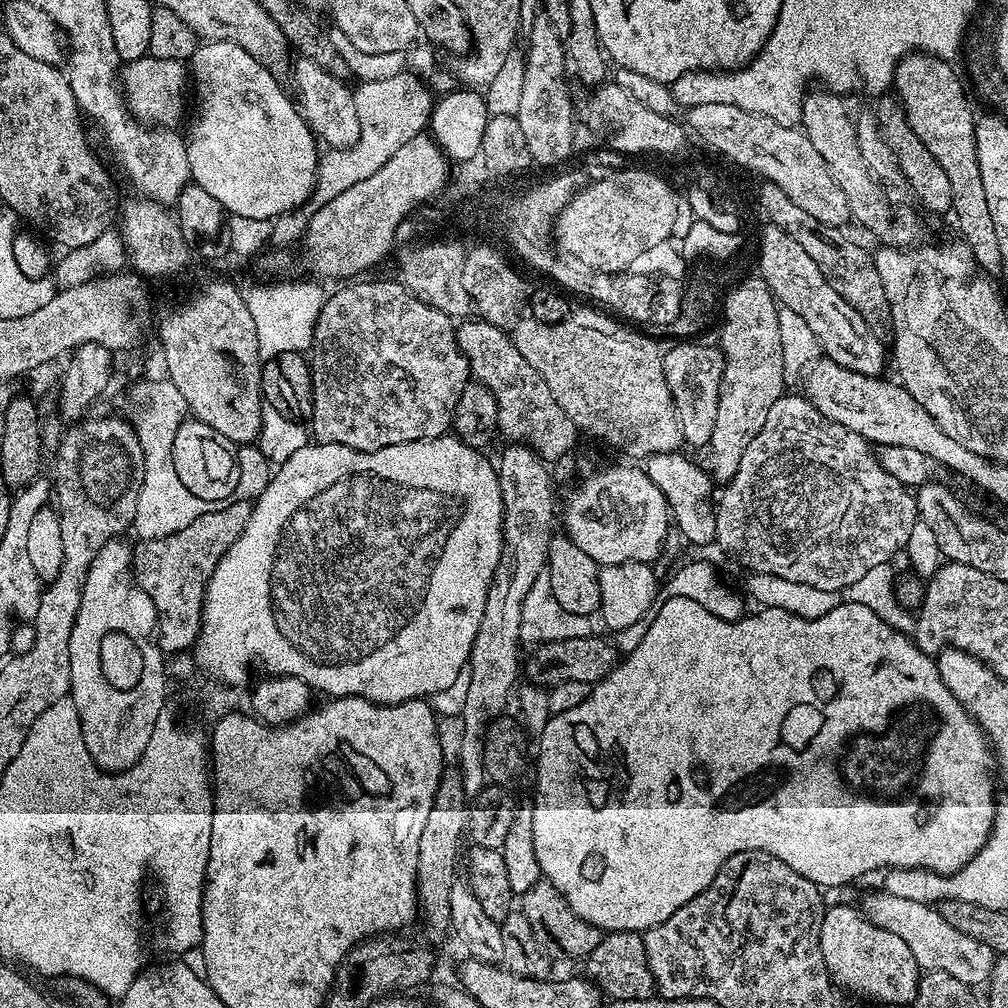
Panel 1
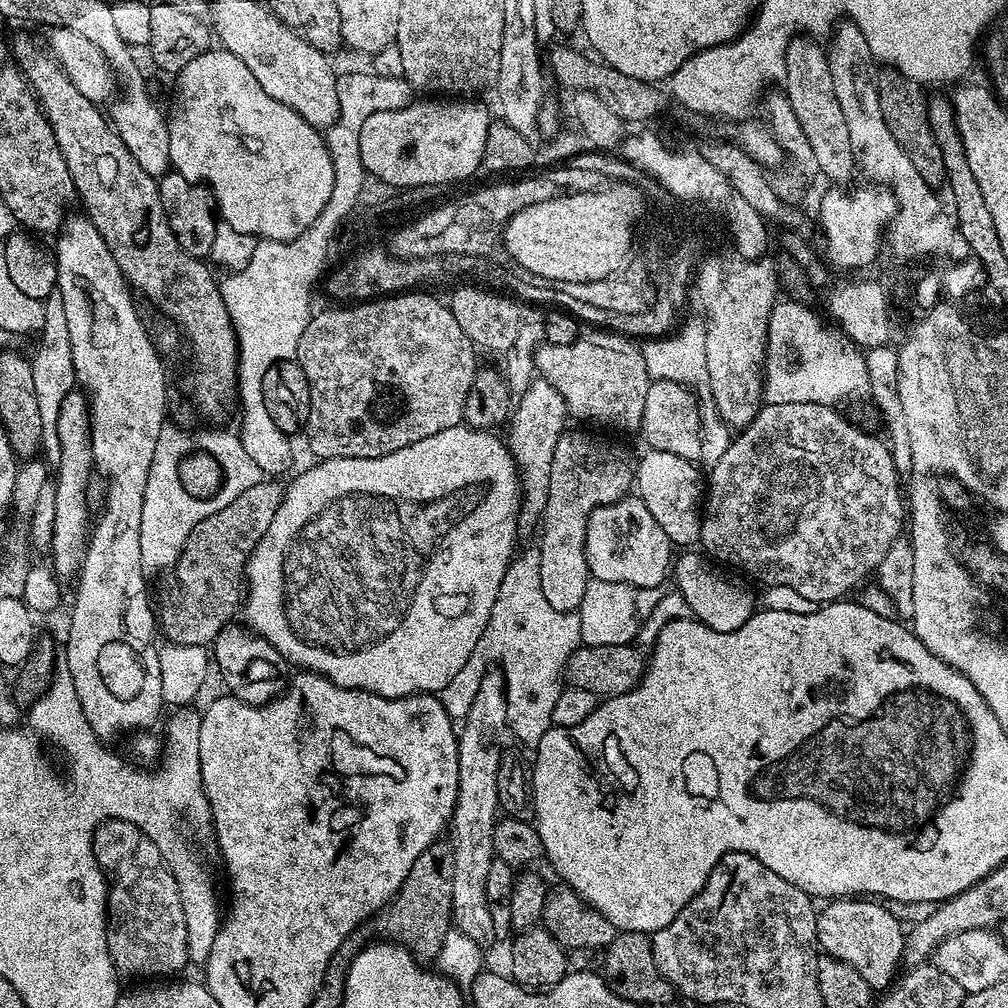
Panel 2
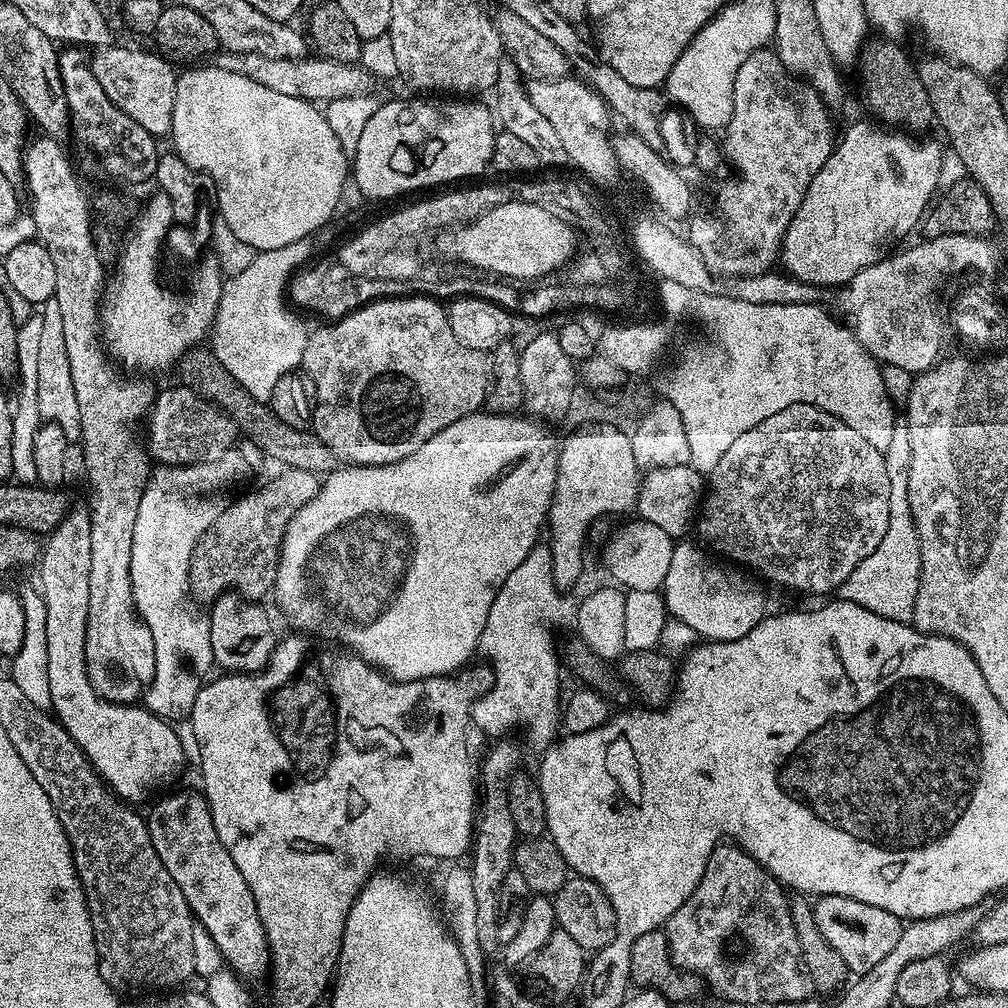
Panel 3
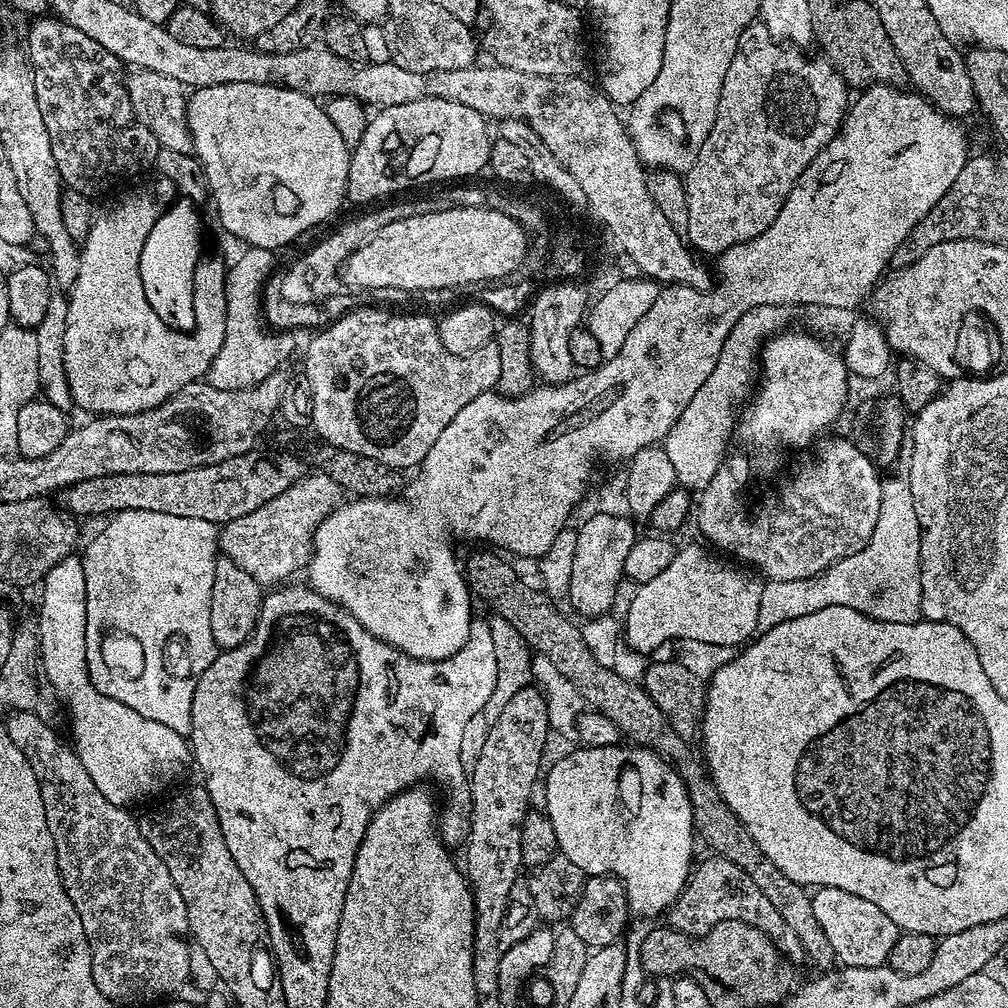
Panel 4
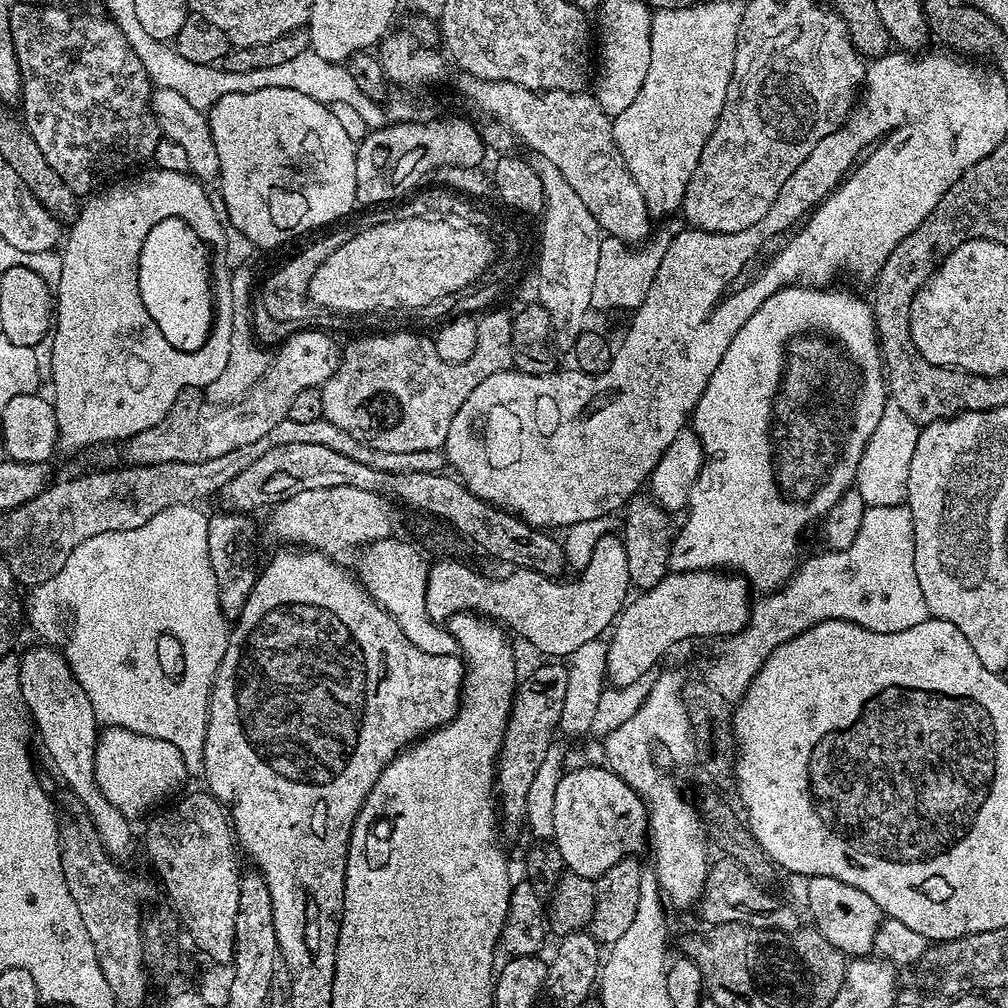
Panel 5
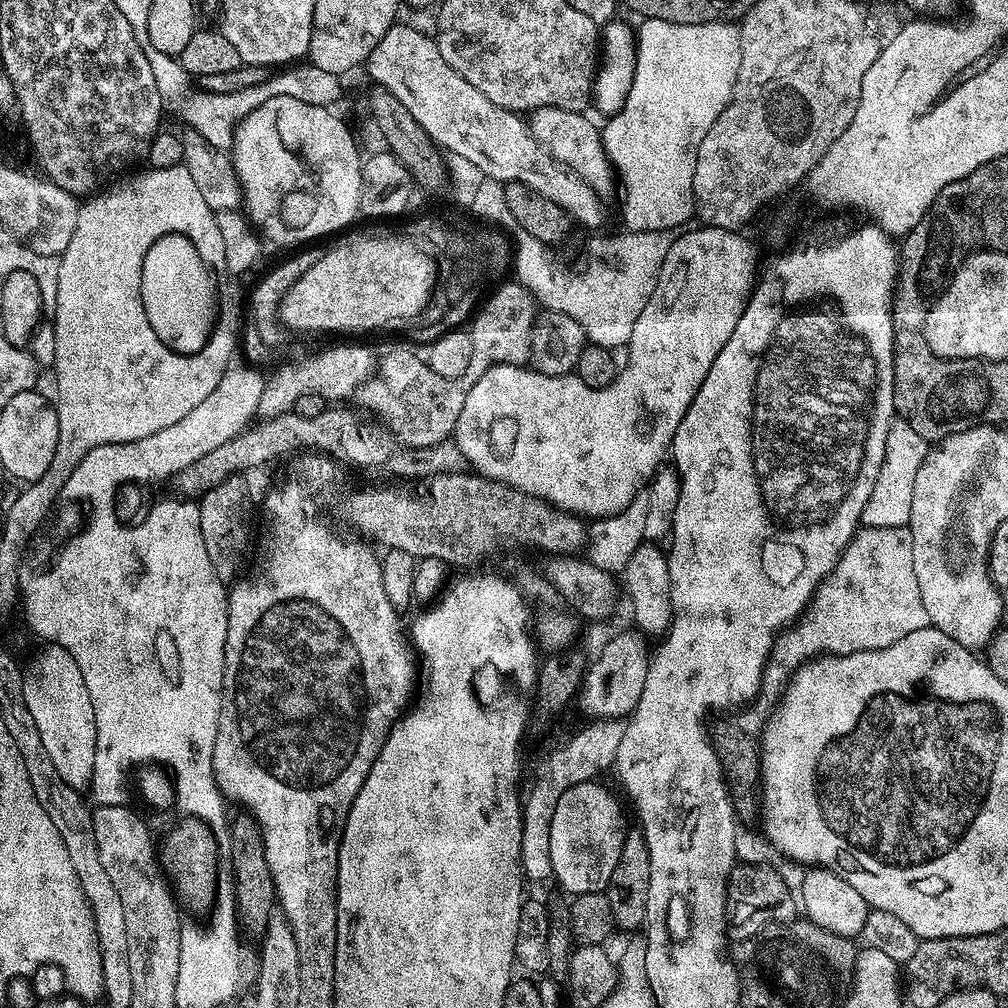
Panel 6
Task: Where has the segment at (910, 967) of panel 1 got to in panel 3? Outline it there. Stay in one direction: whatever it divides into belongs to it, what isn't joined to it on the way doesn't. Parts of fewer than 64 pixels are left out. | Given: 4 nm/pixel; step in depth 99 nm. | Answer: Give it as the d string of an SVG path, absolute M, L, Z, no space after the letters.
M845 896L819 897L812 912L817 920L818 930L822 932L826 942L838 950L852 974L868 972L885 958L897 945L902 929L902 921L890 914L890 910L878 910L878 906L866 906L866 902L854 902L854 898Z

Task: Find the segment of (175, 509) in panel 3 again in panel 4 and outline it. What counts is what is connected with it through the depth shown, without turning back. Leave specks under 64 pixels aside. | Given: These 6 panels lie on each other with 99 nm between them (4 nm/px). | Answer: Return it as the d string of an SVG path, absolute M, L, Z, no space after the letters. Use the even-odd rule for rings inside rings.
M121 512L113 515L108 522L109 524L89 542L88 549L82 552L84 573L86 574L86 594L88 595L86 602L86 662L88 663L90 678L98 691L126 706L130 706L130 710L138 710L138 714L142 714L142 718L162 722L177 730L191 729L194 686L201 674L213 664L218 655L214 634L210 634L210 590L214 586L214 570L216 569L216 557L218 555L217 525L202 522L202 518L178 518L174 514L158 514L157 512ZM107 628L116 628L112 630L120 634L127 634L129 637L131 637L130 635L133 636L131 639L138 645L139 655L140 652L144 655L144 665L140 668L140 676L134 677L133 680L115 680L112 677L115 676L113 669L109 668L104 660L105 649L102 647L106 640L103 632Z

